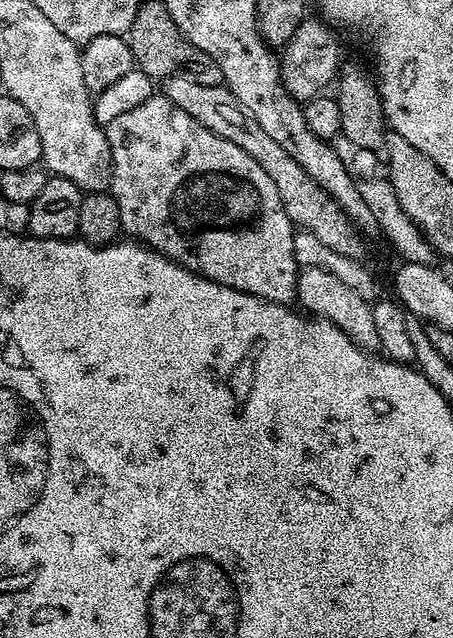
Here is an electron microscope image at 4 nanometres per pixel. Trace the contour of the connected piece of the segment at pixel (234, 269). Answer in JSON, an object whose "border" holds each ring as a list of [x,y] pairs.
{"border":[[[153,96],[146,100],[146,104],[138,104],[138,108],[130,108],[130,112],[122,112],[122,116],[110,120],[106,133],[112,157],[110,193],[118,204],[120,229],[129,239],[139,242],[141,246],[146,246],[149,250],[156,251],[163,258],[185,266],[195,274],[200,274],[223,286],[234,288],[238,292],[253,294],[259,298],[265,298],[268,302],[285,304],[296,302],[298,267],[294,252],[294,227],[290,216],[286,216],[286,208],[278,196],[278,188],[274,188],[274,180],[270,180],[270,176],[266,176],[266,172],[262,172],[262,164],[258,164],[258,160],[254,160],[254,156],[246,156],[246,152],[242,152],[242,148],[238,148],[238,144],[230,144],[230,140],[226,140],[215,134],[210,128],[198,124],[198,120],[194,120],[194,116],[186,116],[186,112],[182,112],[182,108],[178,108],[163,96]]]}

